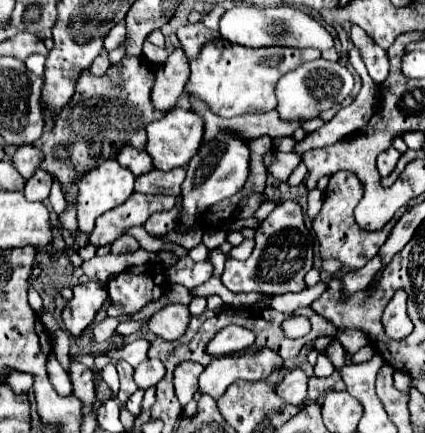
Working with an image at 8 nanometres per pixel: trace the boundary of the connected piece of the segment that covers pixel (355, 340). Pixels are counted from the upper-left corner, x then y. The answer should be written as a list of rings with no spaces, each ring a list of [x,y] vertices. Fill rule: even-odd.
[[[339,330],[337,332],[337,340],[345,346],[345,350],[349,350],[351,354],[355,354],[359,348],[363,348],[365,344],[369,344],[369,340],[365,338],[365,334],[361,334],[361,330]]]

